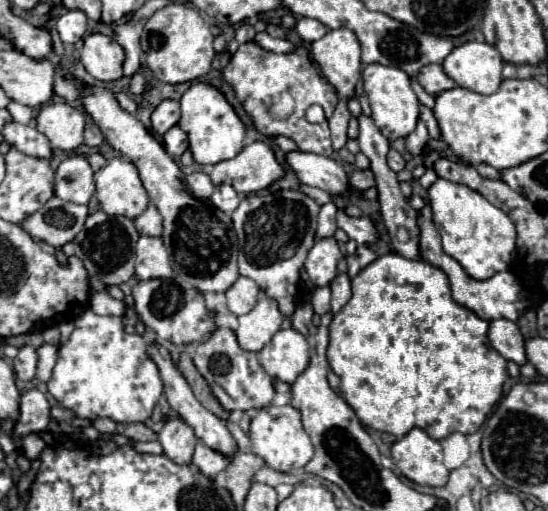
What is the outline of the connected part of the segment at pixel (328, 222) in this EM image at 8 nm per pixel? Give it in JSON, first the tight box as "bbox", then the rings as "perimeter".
{"bbox":[318,203,338,237],"perimeter":[[[326,203],[320,213],[318,213],[318,237],[332,237],[334,231],[336,231],[336,213],[338,213],[338,207],[334,203]]]}

